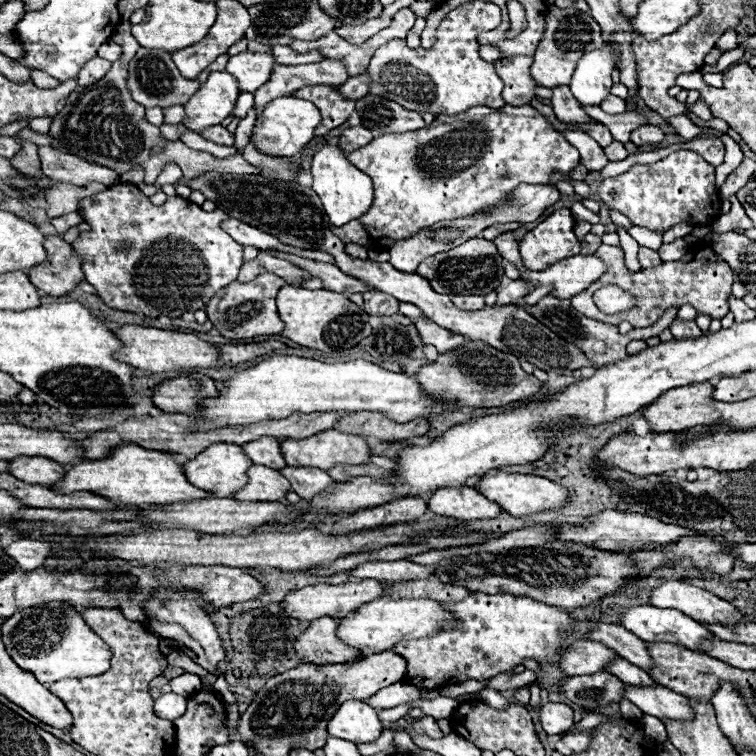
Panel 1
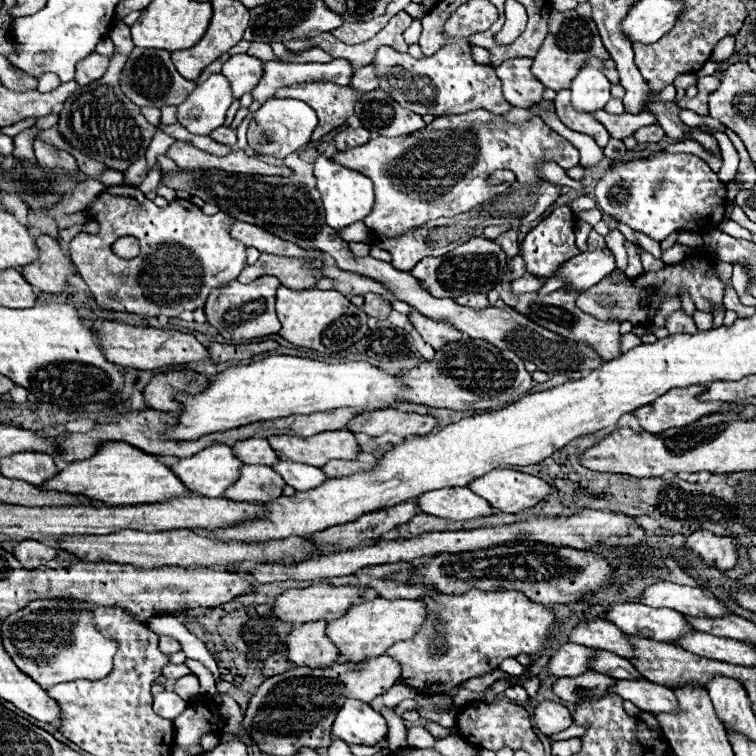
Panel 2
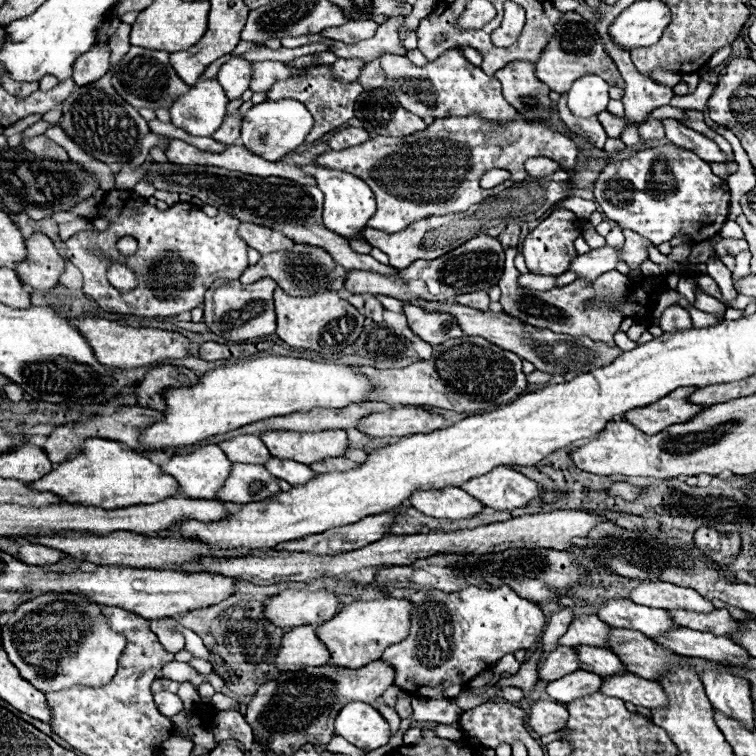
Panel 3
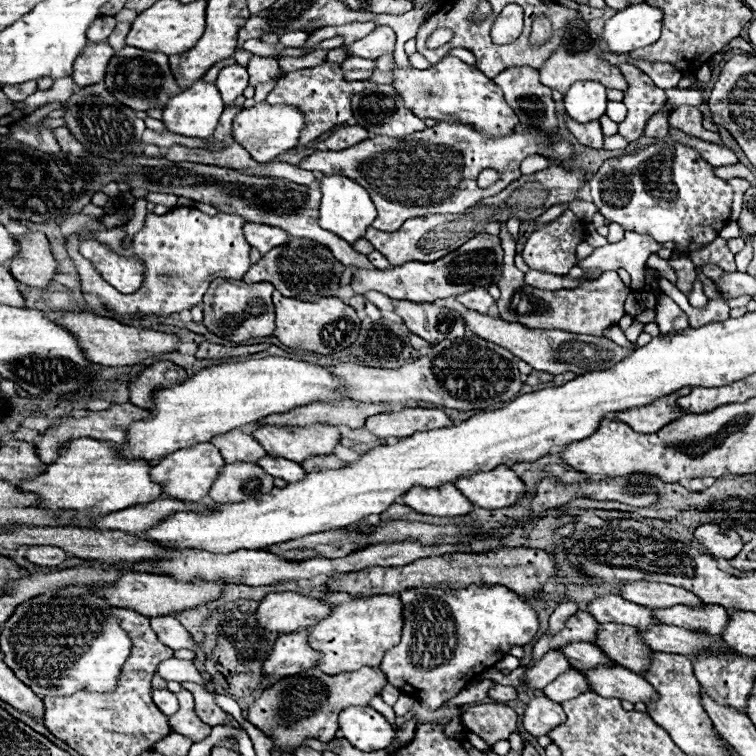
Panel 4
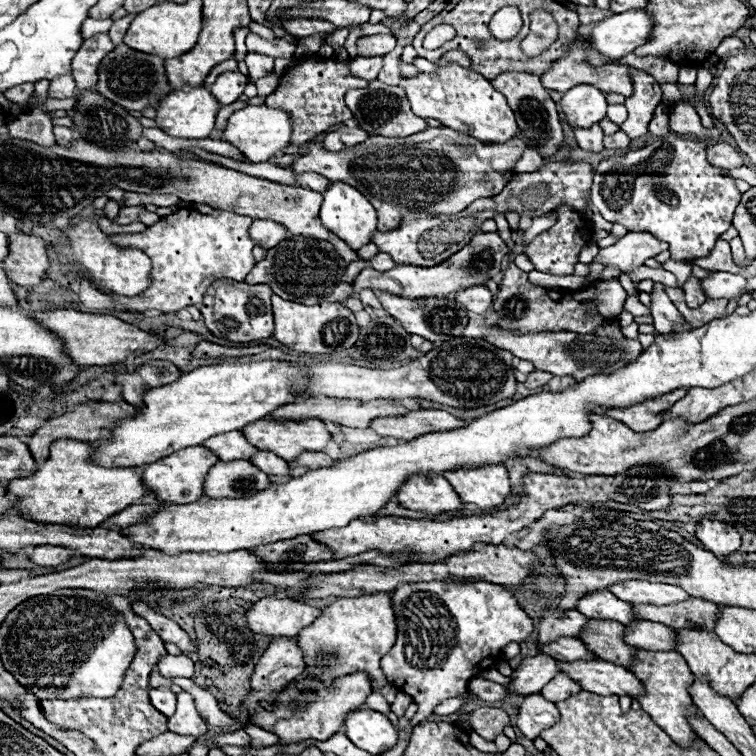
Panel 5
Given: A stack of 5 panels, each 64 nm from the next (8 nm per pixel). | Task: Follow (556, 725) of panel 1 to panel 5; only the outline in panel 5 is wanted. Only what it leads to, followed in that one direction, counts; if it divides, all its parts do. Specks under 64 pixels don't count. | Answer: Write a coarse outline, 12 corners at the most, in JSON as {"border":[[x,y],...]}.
{"border":[[530,694],[516,726],[534,740],[560,720],[554,702]]}

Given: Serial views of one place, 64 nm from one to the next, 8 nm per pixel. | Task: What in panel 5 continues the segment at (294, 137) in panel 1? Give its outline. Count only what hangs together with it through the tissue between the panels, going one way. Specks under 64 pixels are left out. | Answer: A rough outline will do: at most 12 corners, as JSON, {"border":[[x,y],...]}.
{"border":[[246,106],[228,120],[222,140],[250,162],[290,146],[292,116]]}

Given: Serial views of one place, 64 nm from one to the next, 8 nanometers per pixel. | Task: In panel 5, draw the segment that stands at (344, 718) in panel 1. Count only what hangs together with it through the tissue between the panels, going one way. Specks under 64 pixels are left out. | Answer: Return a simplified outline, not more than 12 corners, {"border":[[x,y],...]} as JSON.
{"border":[[356,708],[344,734],[370,754],[384,754],[398,740],[388,716]]}

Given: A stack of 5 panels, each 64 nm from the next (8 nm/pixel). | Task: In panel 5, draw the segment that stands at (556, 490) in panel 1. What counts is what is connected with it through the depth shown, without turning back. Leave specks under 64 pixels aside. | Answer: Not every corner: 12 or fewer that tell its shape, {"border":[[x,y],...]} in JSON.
{"border":[[498,466],[446,472],[466,504],[502,506],[514,494]]}

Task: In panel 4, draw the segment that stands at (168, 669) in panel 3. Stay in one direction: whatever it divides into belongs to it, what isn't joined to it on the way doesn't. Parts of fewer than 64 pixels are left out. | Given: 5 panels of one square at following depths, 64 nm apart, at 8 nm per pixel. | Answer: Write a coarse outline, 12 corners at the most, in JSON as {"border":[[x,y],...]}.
{"border":[[164,660],[158,674],[164,680],[206,684],[192,660]]}

